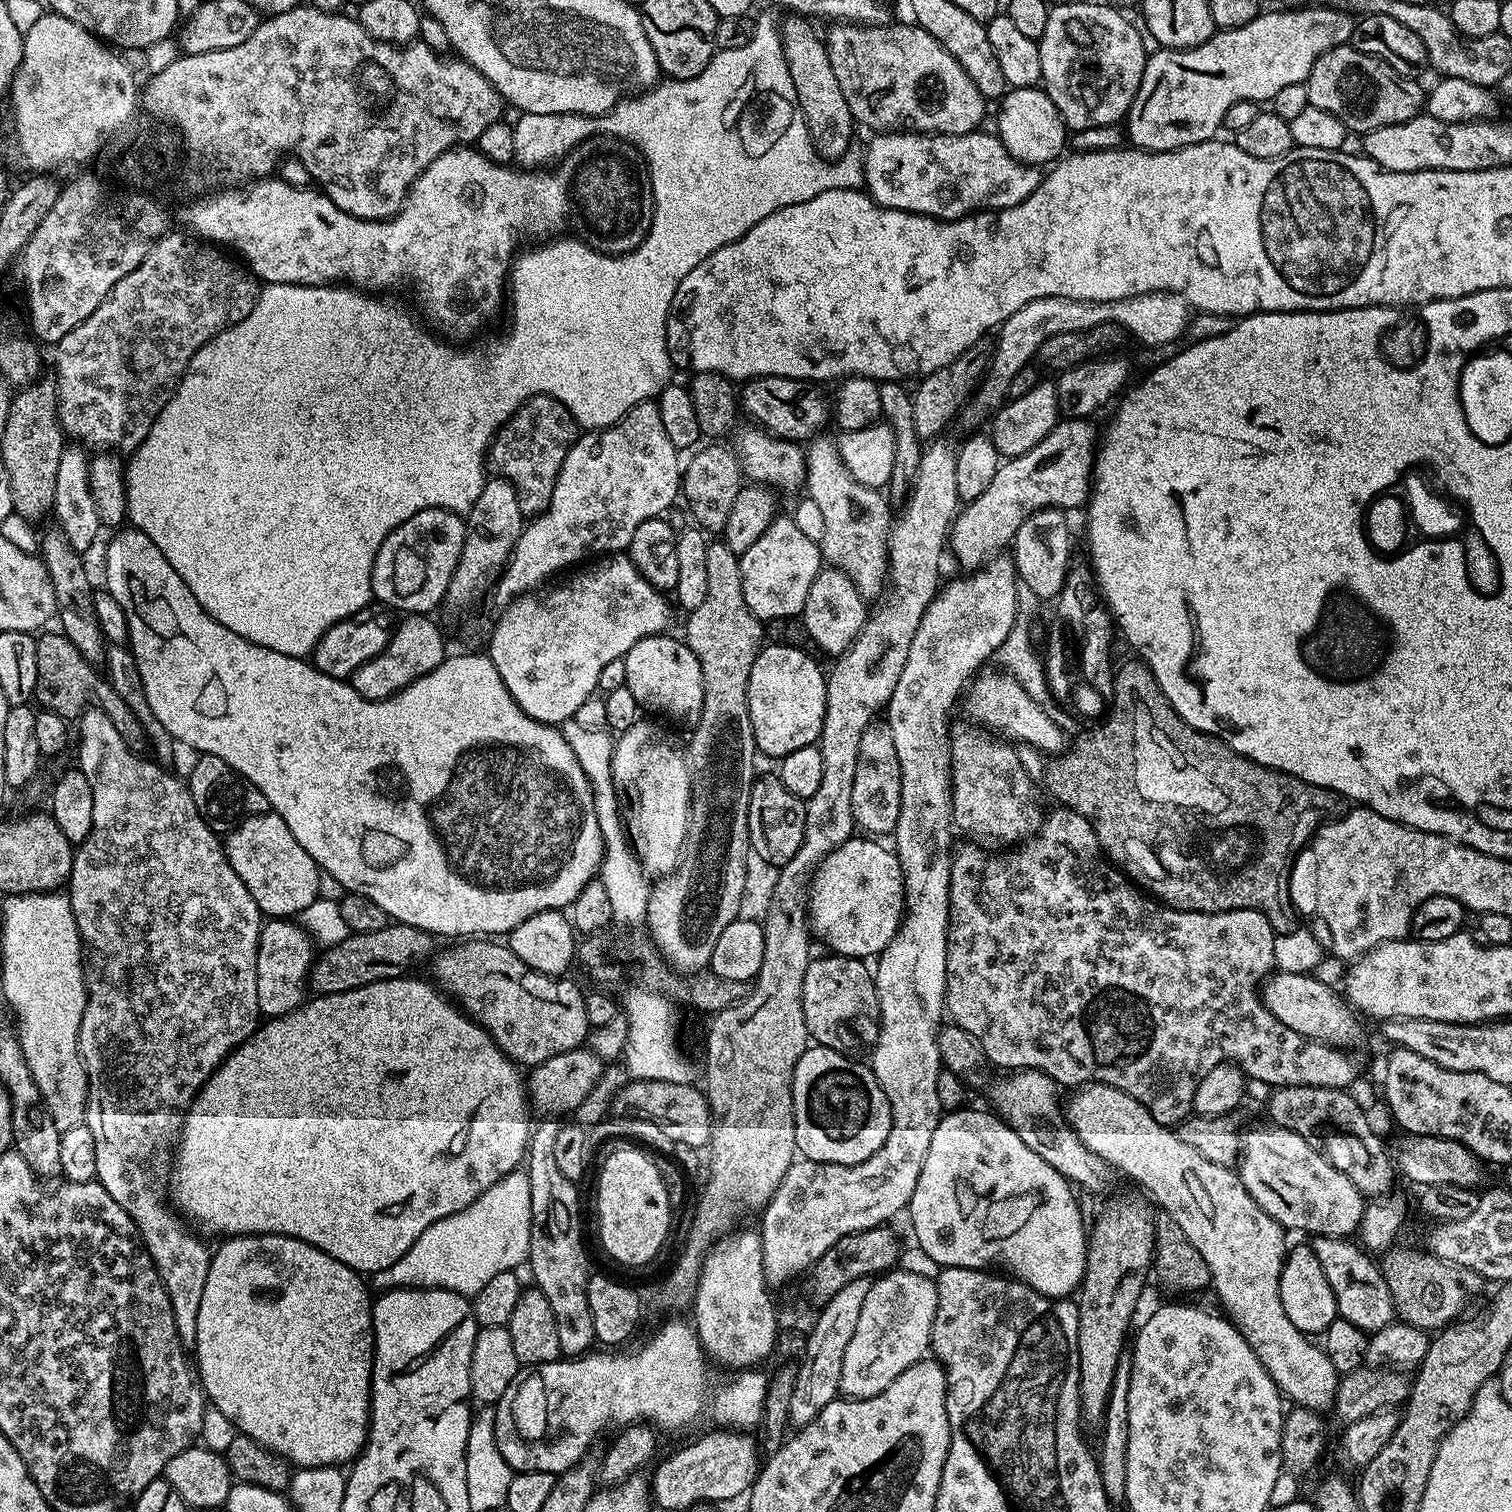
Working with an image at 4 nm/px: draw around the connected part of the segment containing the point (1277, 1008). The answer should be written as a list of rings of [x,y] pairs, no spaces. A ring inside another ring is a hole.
[[[1277,971],[1268,977],[1262,985],[1262,999],[1264,1004],[1274,1015],[1280,1019],[1290,1030],[1302,1034],[1307,1040],[1317,1040],[1319,1044],[1327,1044],[1334,1048],[1352,1050],[1355,1044],[1364,1040],[1364,1028],[1351,1004],[1335,987],[1320,982],[1314,974],[1290,974]]]

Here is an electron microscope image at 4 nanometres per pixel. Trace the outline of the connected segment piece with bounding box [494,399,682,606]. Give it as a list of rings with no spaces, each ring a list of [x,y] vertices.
[[[655,399],[634,406],[610,428],[581,435],[562,462],[548,507],[525,523],[508,563],[495,577],[494,592],[496,588],[500,606],[537,591],[553,579],[555,572],[563,573],[587,561],[591,552],[623,553],[634,538],[634,530],[642,522],[663,517],[681,495],[680,456],[662,427]]]

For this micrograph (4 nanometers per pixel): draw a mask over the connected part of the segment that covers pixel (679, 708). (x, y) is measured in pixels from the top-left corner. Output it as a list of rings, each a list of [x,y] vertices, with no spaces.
[[[661,634],[658,636],[643,636],[624,656],[626,666],[626,678],[624,683],[634,694],[634,698],[640,703],[641,709],[652,712],[661,712],[680,724],[695,726],[702,714],[702,702],[704,701],[704,679],[702,678],[702,666],[698,666],[698,658],[689,650],[683,639],[672,637],[672,634]]]

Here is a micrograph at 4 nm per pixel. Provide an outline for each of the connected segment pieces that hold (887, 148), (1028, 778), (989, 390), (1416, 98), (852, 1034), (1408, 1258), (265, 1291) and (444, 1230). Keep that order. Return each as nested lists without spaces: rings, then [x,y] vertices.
[[[889,130],[873,135],[868,149],[862,153],[864,188],[874,202],[887,208],[913,212],[919,216],[933,216],[935,220],[960,220],[973,212],[999,210],[1026,202],[1042,179],[1039,167],[1023,164],[1002,146],[999,136],[991,131],[977,130],[965,136],[941,136],[930,132]]]
[[[953,727],[950,732],[952,823],[959,831],[961,828],[968,835],[965,837],[976,842],[987,842],[989,845],[996,843],[1012,844],[1008,846],[1019,845],[1035,836],[1042,823],[1042,811],[1040,812],[1039,806],[1035,804],[1036,796],[1032,793],[1032,776],[1024,769],[1015,747],[979,727],[967,727]]]
[[[1147,292],[1134,298],[1110,302],[1086,302],[1053,296],[1026,302],[1026,306],[1010,314],[1010,318],[1006,318],[998,329],[1000,337],[996,340],[996,353],[991,353],[990,367],[966,408],[968,420],[972,424],[980,424],[985,419],[985,423],[1008,400],[1010,381],[1033,363],[1036,351],[1051,335],[1067,331],[1086,332],[1112,323],[1117,324],[1129,337],[1132,335],[1134,339],[1141,340],[1145,349],[1151,350],[1164,344],[1175,345],[1176,339],[1189,331],[1191,319],[1192,310],[1181,296],[1173,292]]]
[[[1351,43],[1322,54],[1306,81],[1309,105],[1334,114],[1352,134],[1378,130],[1378,126],[1394,126],[1421,115],[1426,104],[1426,88],[1420,82],[1398,74],[1394,66],[1386,66],[1386,62],[1370,54],[1362,54],[1362,50],[1352,47]]]
[[[824,954],[809,959],[806,966],[806,978],[802,982],[802,1010],[806,1018],[808,1035],[819,1047],[829,1048],[845,1054],[867,1053],[873,1047],[880,1033],[880,1007],[876,993],[876,981],[871,967],[863,959],[855,956]]]
[[[1393,1246],[1383,1253],[1379,1261],[1380,1272],[1386,1278],[1386,1286],[1392,1295],[1395,1315],[1403,1323],[1413,1324],[1432,1334],[1465,1315],[1464,1307],[1471,1296],[1476,1296],[1486,1287],[1484,1277],[1466,1270],[1457,1264],[1439,1260],[1427,1251],[1415,1252],[1412,1248]]]
[[[233,1236],[225,1239],[220,1249],[212,1252],[210,1270],[206,1274],[206,1290],[202,1290],[202,1306],[198,1306],[198,1334],[194,1345],[194,1367],[198,1373],[200,1386],[204,1390],[205,1397],[210,1401],[211,1407],[222,1410],[230,1422],[234,1422],[237,1433],[254,1438],[262,1446],[266,1446],[271,1452],[276,1452],[288,1461],[289,1465],[296,1468],[331,1468],[333,1466],[344,1466],[344,1463],[355,1461],[356,1457],[364,1448],[368,1440],[368,1409],[370,1407],[370,1381],[372,1379],[372,1301],[373,1297],[368,1296],[368,1288],[364,1285],[365,1277],[361,1273],[351,1271],[345,1264],[330,1258],[321,1248],[314,1247],[313,1244],[302,1242],[298,1238],[289,1236]]]
[[[517,1170],[506,1174],[498,1182],[494,1182],[494,1186],[490,1186],[490,1190],[486,1190],[474,1202],[470,1202],[470,1206],[466,1206],[466,1210],[462,1210],[458,1214],[450,1214],[446,1218],[442,1218],[438,1222],[434,1222],[434,1226],[426,1226],[426,1230],[422,1230],[422,1234],[418,1234],[418,1242],[414,1242],[414,1246],[410,1246],[410,1250],[406,1250],[406,1254],[402,1254],[402,1258],[398,1258],[398,1262],[394,1262],[394,1266],[390,1266],[386,1270],[375,1273],[377,1289],[387,1290],[389,1288],[441,1288],[442,1290],[450,1290],[457,1292],[469,1298],[476,1296],[478,1290],[482,1290],[482,1286],[486,1286],[486,1282],[490,1282],[490,1278],[494,1278],[494,1274],[502,1274],[519,1269],[519,1264],[523,1265],[528,1259],[528,1247],[530,1246],[530,1230],[532,1229],[532,1219],[530,1218],[530,1178],[527,1171]]]

